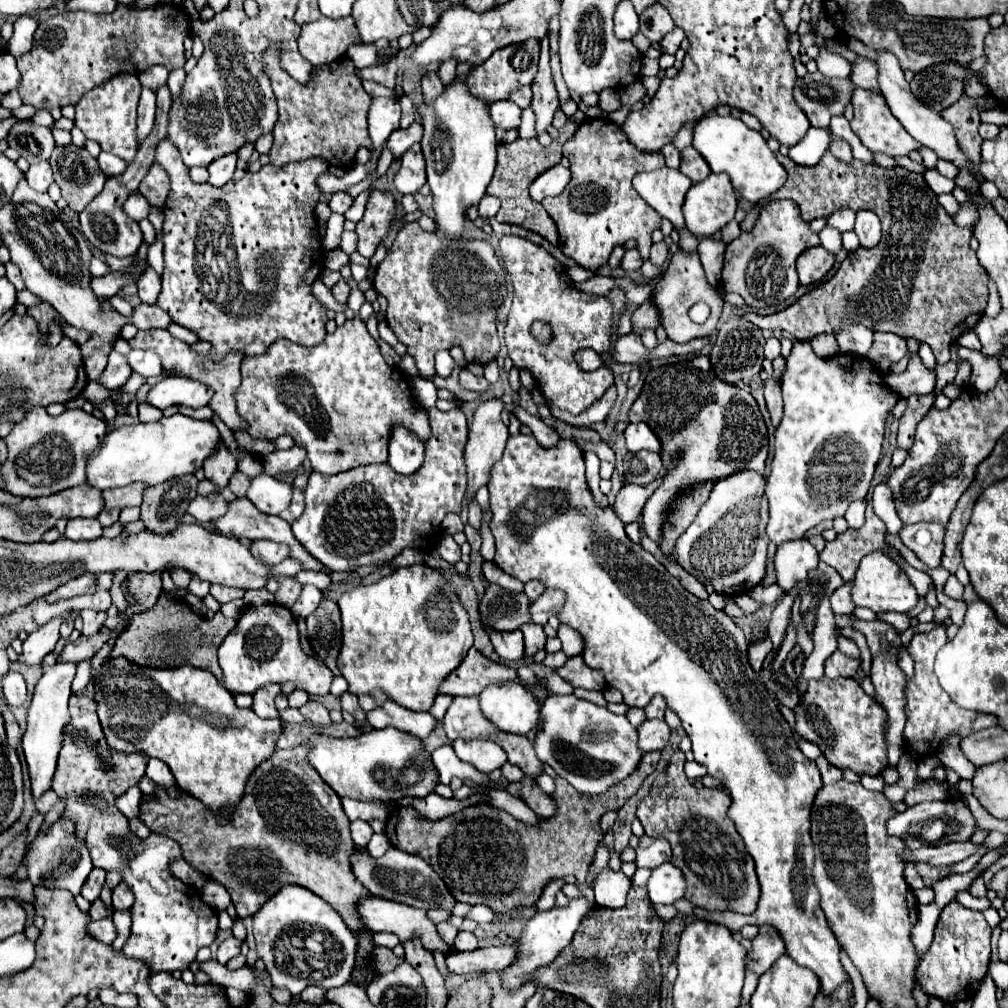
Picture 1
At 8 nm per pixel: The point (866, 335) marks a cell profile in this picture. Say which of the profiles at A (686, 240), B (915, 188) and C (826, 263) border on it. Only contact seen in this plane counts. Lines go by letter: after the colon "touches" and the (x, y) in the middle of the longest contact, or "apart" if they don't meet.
A: apart
B: touches (855, 323)
C: apart

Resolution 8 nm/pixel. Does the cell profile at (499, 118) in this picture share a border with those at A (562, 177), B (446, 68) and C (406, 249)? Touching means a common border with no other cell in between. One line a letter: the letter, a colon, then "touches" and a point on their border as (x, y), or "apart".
A: apart
B: apart
C: apart

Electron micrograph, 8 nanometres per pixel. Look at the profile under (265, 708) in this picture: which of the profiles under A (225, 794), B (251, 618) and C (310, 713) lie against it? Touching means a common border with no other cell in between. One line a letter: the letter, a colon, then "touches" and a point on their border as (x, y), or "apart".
A: touches (260, 716)
B: touches (266, 684)
C: apart

